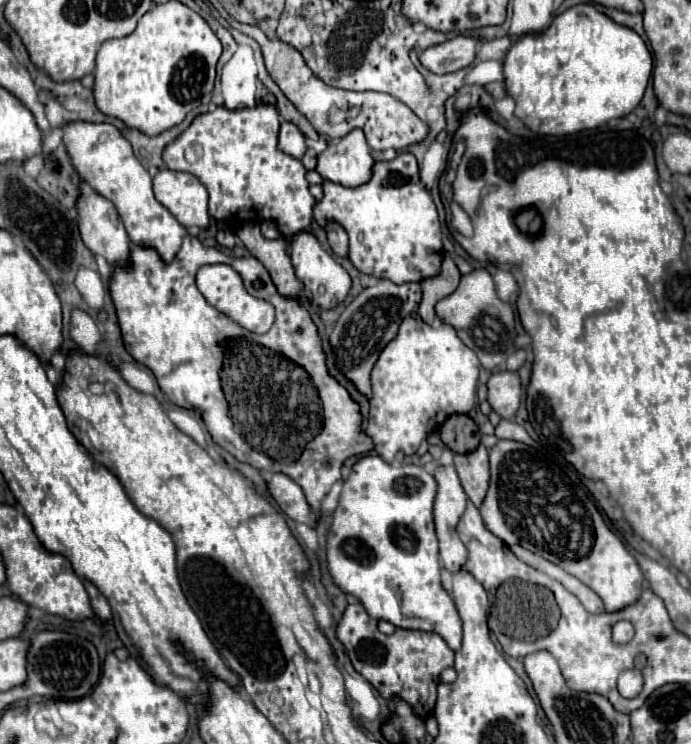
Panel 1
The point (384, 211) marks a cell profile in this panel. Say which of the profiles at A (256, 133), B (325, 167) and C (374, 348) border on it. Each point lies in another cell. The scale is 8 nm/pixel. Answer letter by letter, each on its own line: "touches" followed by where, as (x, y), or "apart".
A: touches (312, 211)
B: touches (352, 186)
C: touches (397, 282)

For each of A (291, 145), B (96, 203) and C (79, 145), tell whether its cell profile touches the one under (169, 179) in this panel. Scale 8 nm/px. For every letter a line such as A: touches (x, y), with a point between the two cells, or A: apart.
A: apart
B: apart
C: touches (154, 195)

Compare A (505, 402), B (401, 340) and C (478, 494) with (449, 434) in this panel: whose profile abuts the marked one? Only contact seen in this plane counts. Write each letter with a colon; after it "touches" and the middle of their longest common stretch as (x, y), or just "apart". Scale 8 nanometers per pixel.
A: apart
B: touches (450, 415)
C: touches (468, 452)

